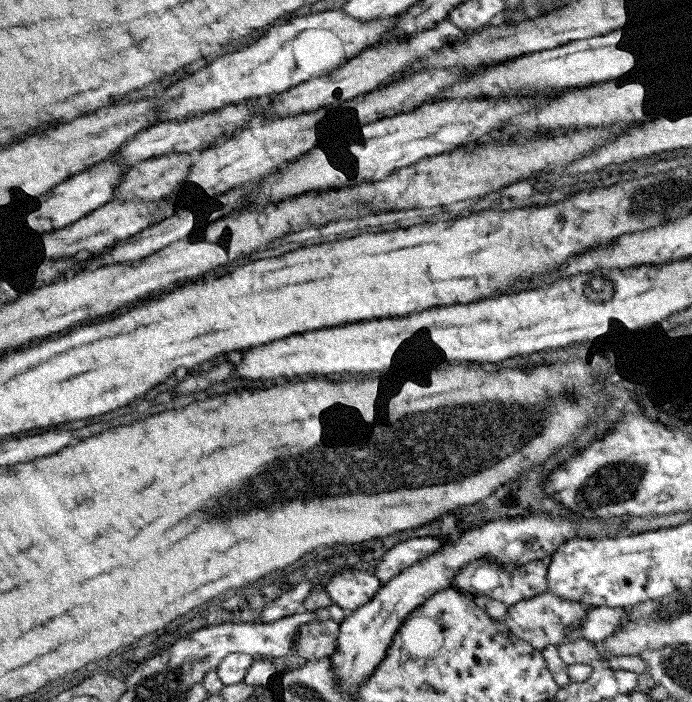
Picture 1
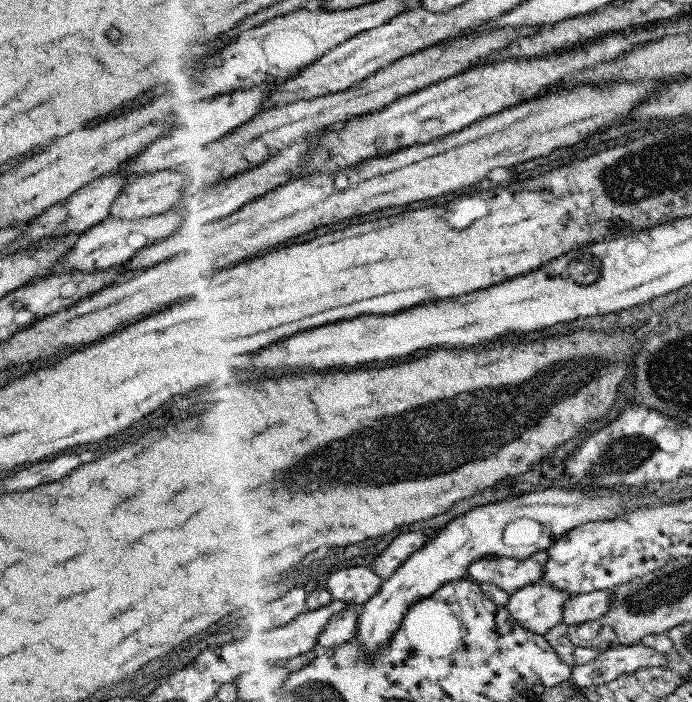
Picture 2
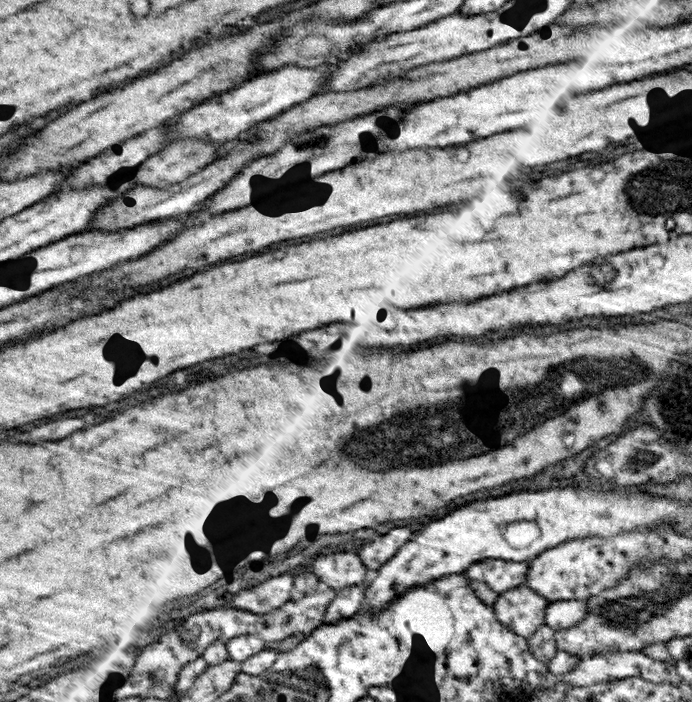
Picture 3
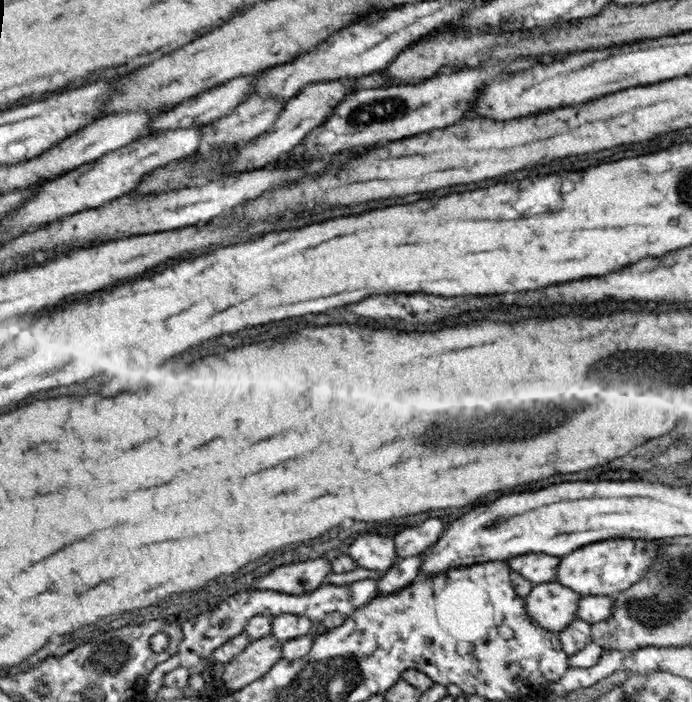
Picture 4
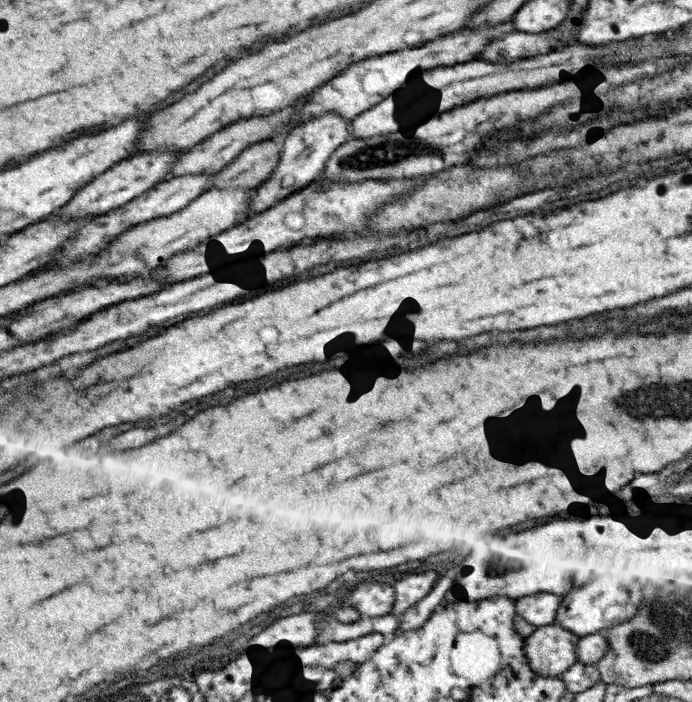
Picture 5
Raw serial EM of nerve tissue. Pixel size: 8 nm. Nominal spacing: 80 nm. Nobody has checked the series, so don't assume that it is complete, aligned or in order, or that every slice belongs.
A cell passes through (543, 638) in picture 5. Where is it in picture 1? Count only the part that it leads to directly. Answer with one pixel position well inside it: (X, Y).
(542, 621)

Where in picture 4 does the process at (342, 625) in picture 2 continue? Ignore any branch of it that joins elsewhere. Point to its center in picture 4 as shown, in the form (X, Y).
(405, 570)

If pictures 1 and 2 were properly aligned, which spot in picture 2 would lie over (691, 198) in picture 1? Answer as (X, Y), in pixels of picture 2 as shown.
(669, 173)

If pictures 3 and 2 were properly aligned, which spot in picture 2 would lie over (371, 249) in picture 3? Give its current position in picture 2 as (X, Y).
(363, 247)

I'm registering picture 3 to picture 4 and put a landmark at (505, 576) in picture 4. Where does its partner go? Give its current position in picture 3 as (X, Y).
(464, 586)

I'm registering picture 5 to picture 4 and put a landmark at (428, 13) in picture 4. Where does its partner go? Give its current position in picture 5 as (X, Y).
(410, 58)

